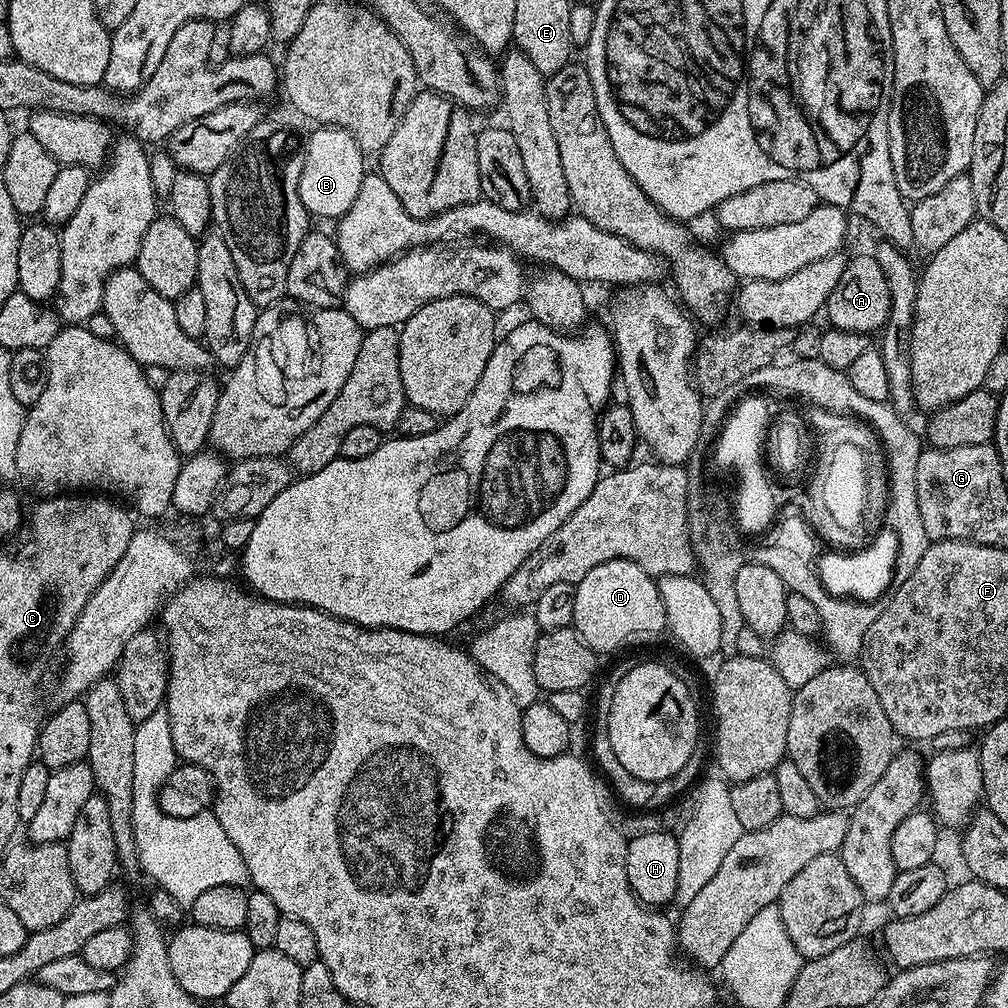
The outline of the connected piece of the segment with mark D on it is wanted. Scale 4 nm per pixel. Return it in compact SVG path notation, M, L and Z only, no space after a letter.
M629 560L602 562L602 566L594 566L575 586L572 627L596 653L616 652L635 636L665 631L668 619L660 589L642 566Z

